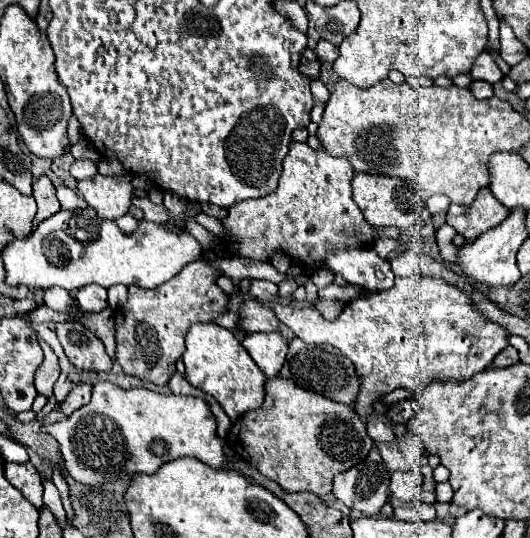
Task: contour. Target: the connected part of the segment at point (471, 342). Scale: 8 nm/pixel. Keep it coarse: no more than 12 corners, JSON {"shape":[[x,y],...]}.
{"shape":[[396,277],[334,321],[280,323],[354,363],[354,411],[434,379],[470,379],[506,327],[440,277]]}

